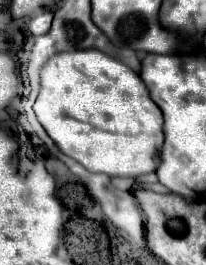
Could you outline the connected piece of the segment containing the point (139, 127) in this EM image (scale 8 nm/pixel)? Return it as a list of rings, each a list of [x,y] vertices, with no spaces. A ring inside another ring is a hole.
[[[76,50],[60,52],[46,62],[42,68],[42,88],[34,104],[38,122],[44,126],[54,144],[62,154],[74,158],[90,172],[100,172],[106,176],[138,178],[156,172],[160,162],[160,150],[164,142],[162,134],[162,112],[148,96],[148,90],[140,76],[98,50]]]

